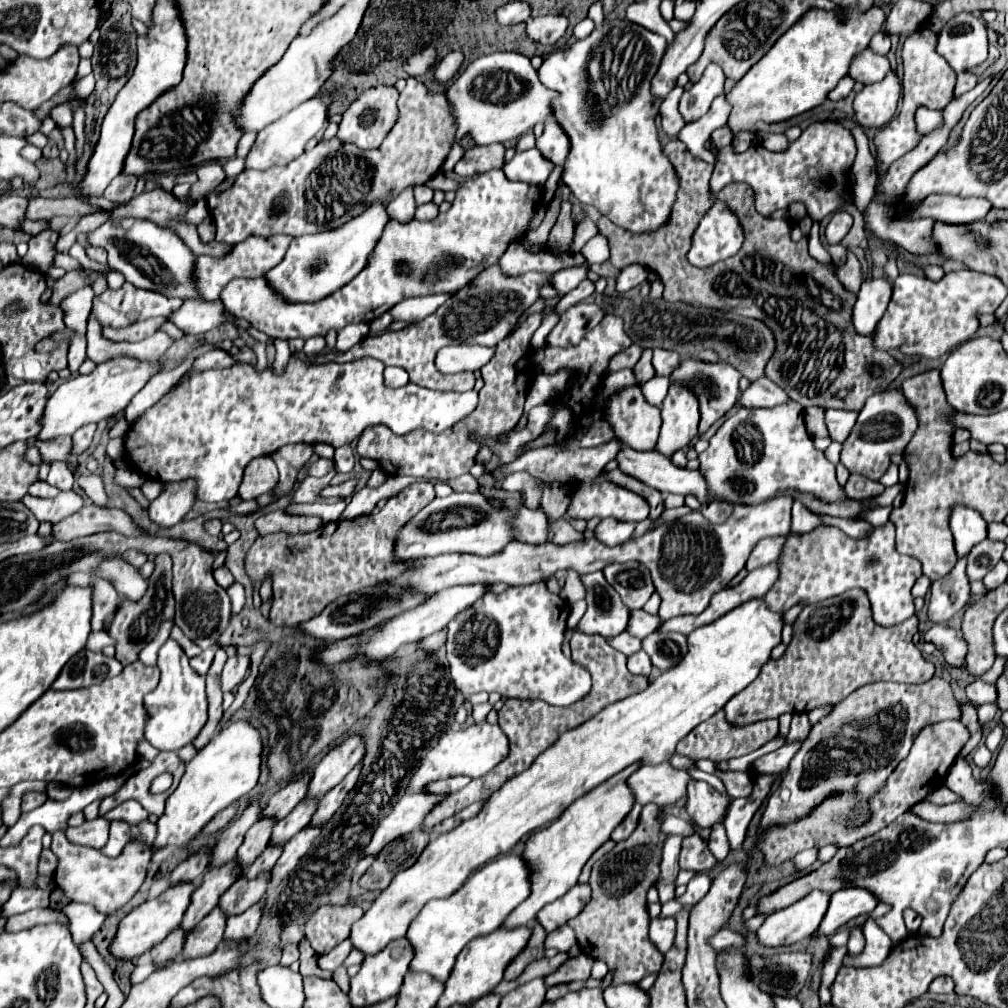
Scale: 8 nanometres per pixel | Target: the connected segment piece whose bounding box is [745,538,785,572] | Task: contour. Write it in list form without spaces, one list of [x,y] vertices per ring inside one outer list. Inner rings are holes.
[[[767,538],[767,540],[763,540],[759,546],[755,546],[755,552],[751,552],[745,568],[751,572],[755,568],[761,568],[761,566],[767,566],[767,564],[775,562],[783,542],[785,542],[785,538]]]

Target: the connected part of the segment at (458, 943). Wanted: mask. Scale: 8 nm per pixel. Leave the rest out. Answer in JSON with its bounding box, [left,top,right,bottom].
[405,856,529,982]

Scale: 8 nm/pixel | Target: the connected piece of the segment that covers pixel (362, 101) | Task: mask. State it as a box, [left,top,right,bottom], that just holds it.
[337,86,399,150]

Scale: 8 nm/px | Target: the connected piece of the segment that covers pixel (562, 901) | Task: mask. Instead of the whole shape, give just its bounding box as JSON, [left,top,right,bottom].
[537,884,591,932]

